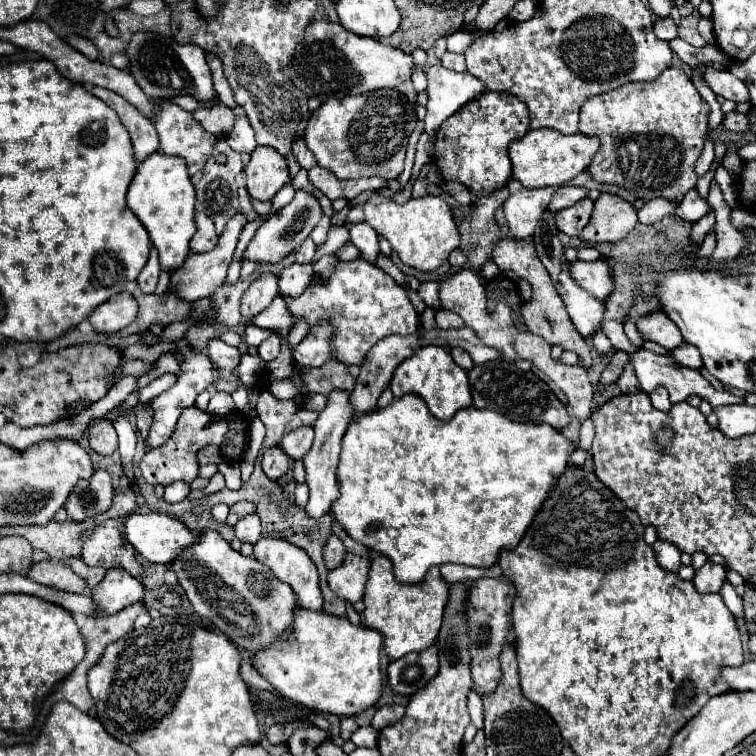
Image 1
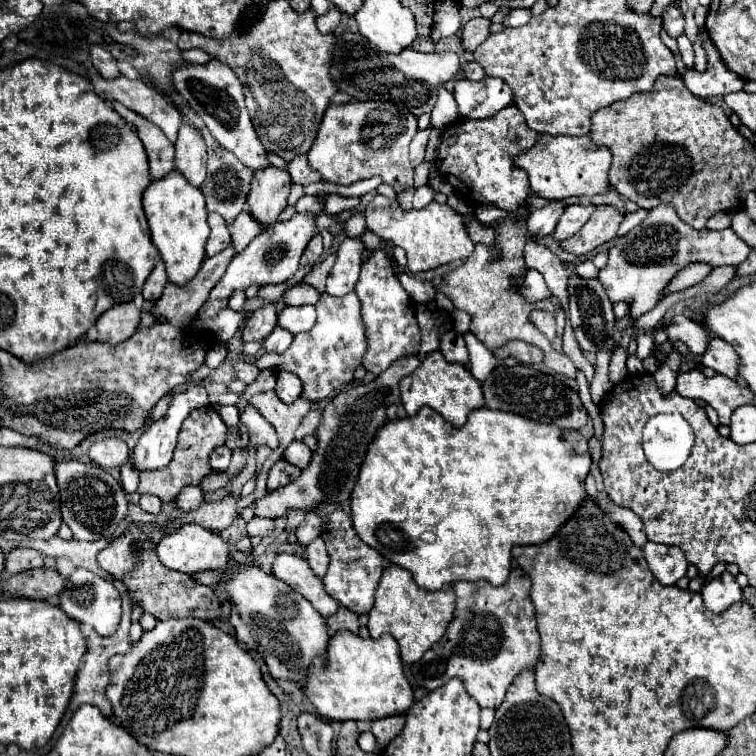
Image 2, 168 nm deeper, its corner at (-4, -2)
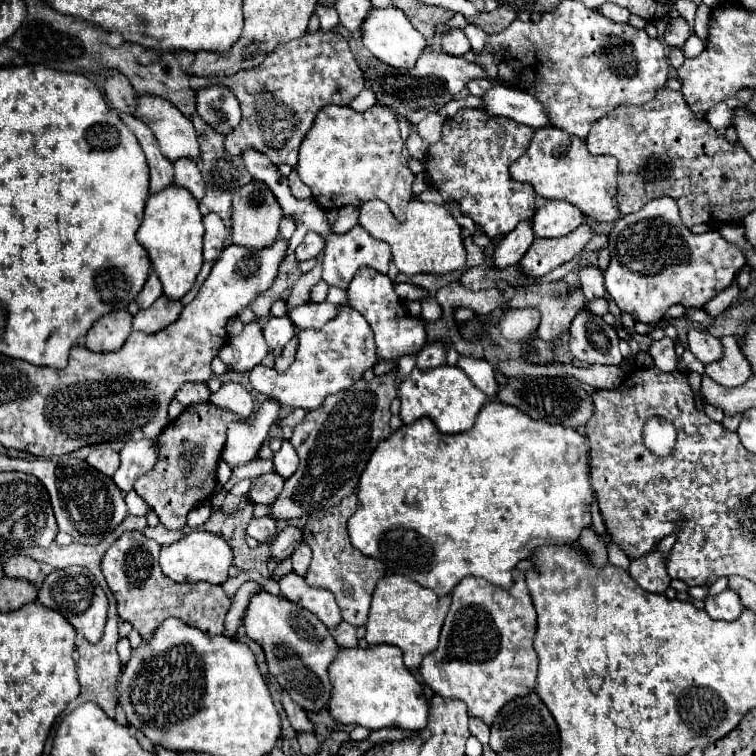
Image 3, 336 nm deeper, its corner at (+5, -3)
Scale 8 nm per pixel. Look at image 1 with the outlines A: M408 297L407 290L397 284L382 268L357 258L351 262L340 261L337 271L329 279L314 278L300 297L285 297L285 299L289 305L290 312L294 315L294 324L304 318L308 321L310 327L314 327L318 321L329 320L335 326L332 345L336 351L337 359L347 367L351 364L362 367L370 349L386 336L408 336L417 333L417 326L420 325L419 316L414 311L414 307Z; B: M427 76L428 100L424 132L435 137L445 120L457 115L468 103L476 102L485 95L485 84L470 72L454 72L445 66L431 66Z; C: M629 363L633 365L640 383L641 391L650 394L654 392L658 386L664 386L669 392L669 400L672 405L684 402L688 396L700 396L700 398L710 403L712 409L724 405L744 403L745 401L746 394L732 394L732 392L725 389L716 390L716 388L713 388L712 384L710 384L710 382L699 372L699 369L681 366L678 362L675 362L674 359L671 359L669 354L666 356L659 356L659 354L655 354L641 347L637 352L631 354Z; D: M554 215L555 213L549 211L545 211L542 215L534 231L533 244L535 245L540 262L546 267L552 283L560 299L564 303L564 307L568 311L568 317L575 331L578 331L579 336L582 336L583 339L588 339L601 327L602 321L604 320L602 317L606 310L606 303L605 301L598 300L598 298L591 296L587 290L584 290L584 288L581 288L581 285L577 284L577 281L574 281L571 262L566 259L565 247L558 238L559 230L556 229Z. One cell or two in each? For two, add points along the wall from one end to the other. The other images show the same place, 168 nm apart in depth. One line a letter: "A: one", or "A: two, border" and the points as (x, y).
A: one
B: one
C: one
D: one

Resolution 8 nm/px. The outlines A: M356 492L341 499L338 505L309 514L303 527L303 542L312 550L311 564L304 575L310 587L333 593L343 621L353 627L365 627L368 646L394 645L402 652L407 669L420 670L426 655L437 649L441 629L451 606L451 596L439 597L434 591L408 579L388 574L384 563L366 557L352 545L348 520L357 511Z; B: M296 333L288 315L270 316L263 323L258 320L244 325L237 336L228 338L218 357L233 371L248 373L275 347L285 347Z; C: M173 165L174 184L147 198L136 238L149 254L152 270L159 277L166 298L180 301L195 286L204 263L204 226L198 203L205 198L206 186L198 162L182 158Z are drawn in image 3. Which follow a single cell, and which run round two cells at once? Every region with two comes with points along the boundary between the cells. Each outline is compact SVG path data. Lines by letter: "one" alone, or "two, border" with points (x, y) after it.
A: two, border (387, 573), (374, 586), (364, 626)
B: two, border (262, 323), (263, 338), (271, 349)
C: two, border (174, 184), (182, 186), (198, 202)

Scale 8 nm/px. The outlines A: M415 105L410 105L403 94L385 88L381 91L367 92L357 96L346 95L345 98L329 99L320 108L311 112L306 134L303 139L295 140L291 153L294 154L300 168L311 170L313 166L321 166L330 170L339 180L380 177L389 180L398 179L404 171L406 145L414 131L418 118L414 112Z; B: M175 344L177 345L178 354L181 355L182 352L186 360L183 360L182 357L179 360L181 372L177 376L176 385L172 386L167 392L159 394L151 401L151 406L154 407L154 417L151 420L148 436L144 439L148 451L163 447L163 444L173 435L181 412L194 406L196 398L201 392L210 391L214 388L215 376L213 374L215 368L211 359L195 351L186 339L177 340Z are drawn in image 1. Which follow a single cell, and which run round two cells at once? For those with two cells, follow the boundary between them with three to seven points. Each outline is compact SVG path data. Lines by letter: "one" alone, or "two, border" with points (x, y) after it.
A: two, border (303, 139), (305, 146), (314, 156), (317, 164)
B: one

